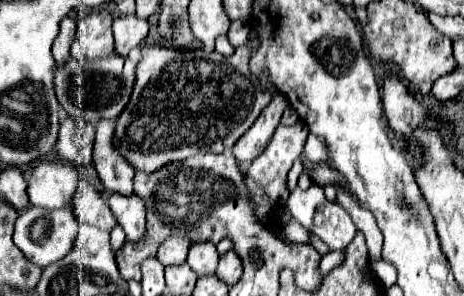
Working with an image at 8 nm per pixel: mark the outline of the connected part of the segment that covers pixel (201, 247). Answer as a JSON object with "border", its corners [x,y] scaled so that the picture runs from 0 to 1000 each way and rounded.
{"border":[[[457,818],[414,824],[401,885],[409,892],[409,905],[414,905],[427,932],[453,932],[453,926],[461,926],[461,919],[466,919],[466,899],[470,899],[466,831],[461,831]]]}

